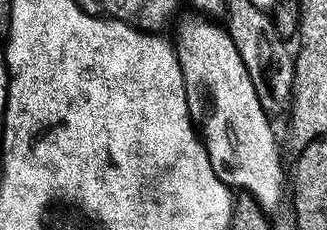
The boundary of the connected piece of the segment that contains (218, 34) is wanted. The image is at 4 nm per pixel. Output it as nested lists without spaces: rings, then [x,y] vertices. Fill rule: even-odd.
[[[191,16],[177,27],[174,48],[182,67],[192,122],[210,154],[210,163],[229,189],[254,198],[265,211],[276,209],[284,201],[286,169],[284,173],[280,145],[272,130],[273,118],[262,107],[250,71],[246,71],[227,28],[203,16]]]

